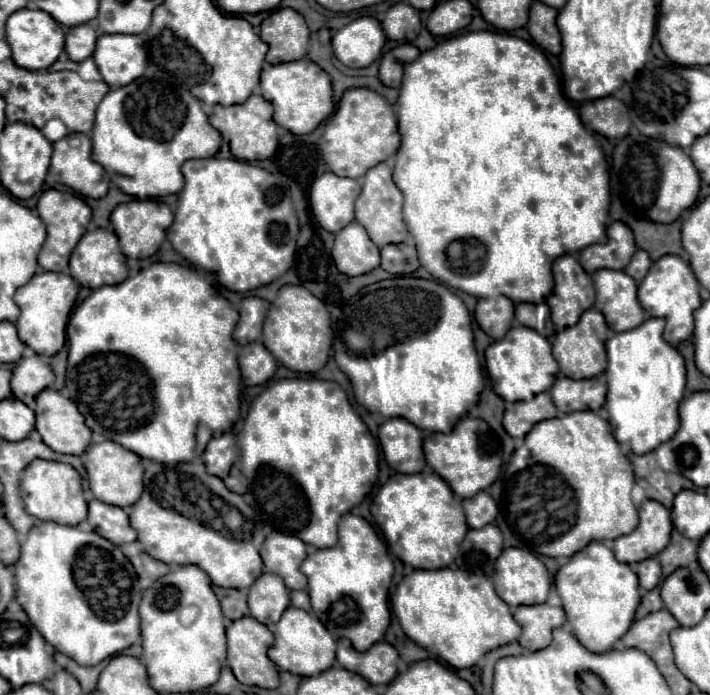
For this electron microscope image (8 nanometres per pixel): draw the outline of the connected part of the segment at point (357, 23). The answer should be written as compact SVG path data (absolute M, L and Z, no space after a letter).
M359 17L339 29L331 39L335 57L353 69L369 67L385 45L385 33L381 23L373 17Z

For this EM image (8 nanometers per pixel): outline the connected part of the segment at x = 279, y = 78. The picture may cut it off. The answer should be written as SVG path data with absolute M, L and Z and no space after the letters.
M313 61L265 65L261 71L261 97L273 105L273 119L293 135L307 135L333 111L333 91L329 75Z

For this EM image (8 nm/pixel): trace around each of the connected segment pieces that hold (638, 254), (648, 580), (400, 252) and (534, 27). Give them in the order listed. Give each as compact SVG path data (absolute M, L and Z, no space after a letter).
M635 251L635 255L633 255L633 259L631 259L631 263L625 267L625 273L627 275L631 275L637 283L641 283L643 281L643 277L647 275L647 271L649 271L649 267L651 267L651 259L649 259L649 255L645 253L645 251Z
M645 559L643 563L635 563L633 565L637 577L639 577L639 585L645 591L651 591L659 585L661 581L661 565L657 559Z
M413 241L387 245L381 249L381 267L391 275L411 275L419 269Z
M535 1L531 5L527 31L531 33L533 41L539 47L543 47L545 51L549 51L553 55L559 55L561 43L559 43L559 29L555 27L555 17L557 17L557 11L553 7L547 7L545 3Z

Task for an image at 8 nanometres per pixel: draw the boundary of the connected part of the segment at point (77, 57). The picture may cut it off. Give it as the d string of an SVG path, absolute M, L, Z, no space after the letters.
M91 25L71 27L71 31L67 33L67 39L65 39L65 51L71 61L79 63L93 55L95 41L97 41L97 33Z

